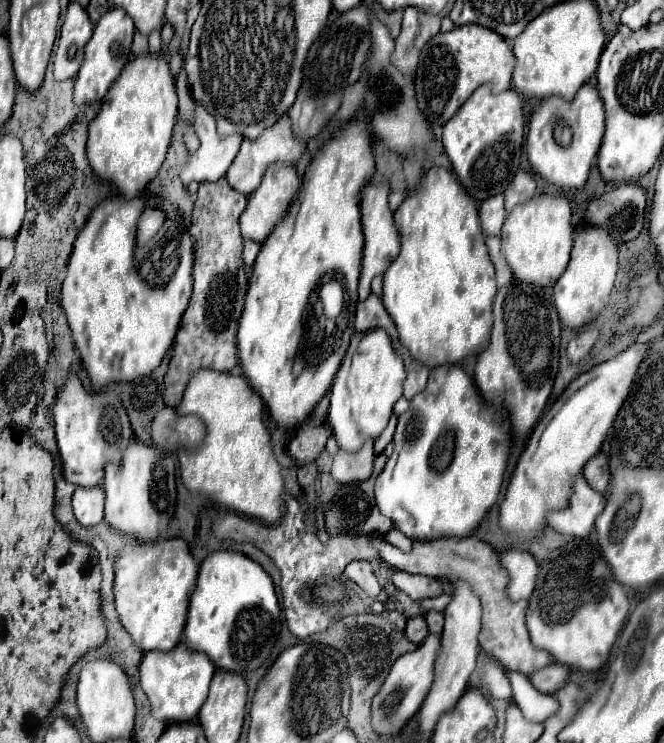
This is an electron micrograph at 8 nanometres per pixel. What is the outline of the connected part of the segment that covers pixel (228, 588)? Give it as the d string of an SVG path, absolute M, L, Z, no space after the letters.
M214 551L204 559L184 627L188 649L208 653L218 669L248 675L270 657L280 627L282 619L274 581L262 565L236 551Z

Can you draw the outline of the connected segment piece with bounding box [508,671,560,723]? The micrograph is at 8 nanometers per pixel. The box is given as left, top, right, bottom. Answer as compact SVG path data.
M510 671L508 677L512 683L512 691L514 691L514 703L520 707L520 711L524 713L524 717L528 721L542 723L552 713L556 713L556 709L560 709L556 705L556 697L536 691L536 687L530 683L528 675Z

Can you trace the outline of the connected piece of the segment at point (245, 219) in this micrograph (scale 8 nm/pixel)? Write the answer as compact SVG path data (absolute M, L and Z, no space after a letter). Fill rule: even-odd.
M272 165L260 187L250 193L248 197L248 205L244 209L244 213L240 215L240 231L242 231L242 237L244 239L250 239L250 241L256 241L256 243L264 243L268 239L268 235L272 233L272 229L286 217L294 197L298 195L298 189L300 189L300 175L294 167L286 167L286 165Z

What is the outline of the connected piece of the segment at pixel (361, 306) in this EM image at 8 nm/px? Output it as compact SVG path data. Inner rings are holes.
M370 295L366 301L358 303L358 309L356 309L356 331L364 333L364 331L370 331L376 323L376 313L382 309L382 299L376 297L376 295Z

